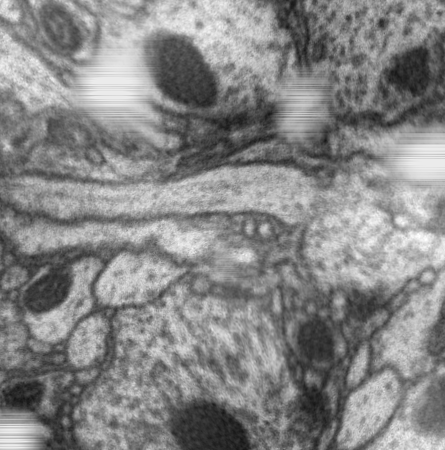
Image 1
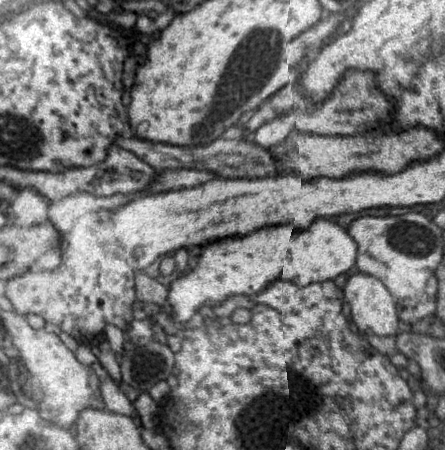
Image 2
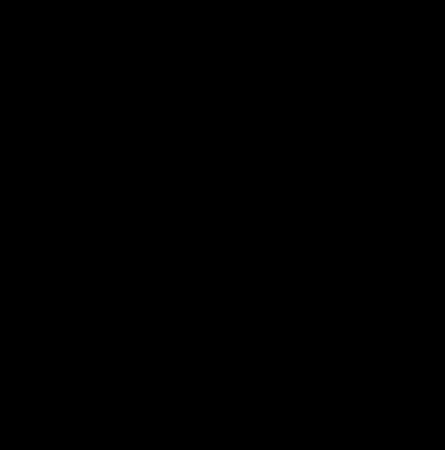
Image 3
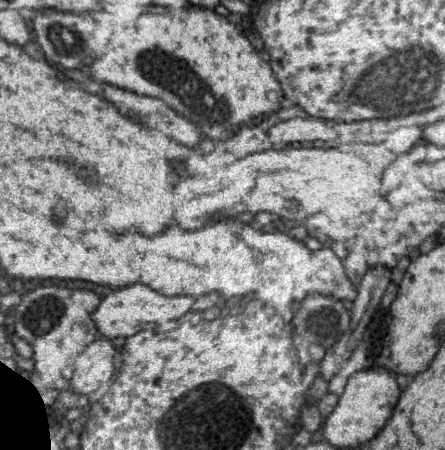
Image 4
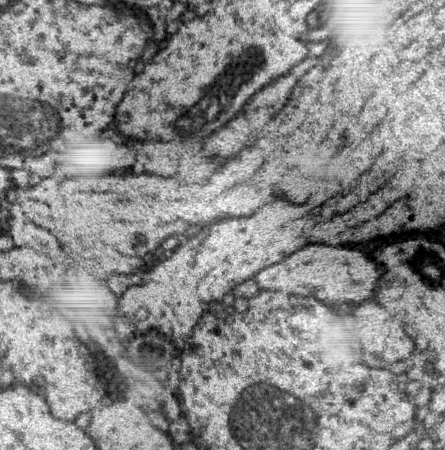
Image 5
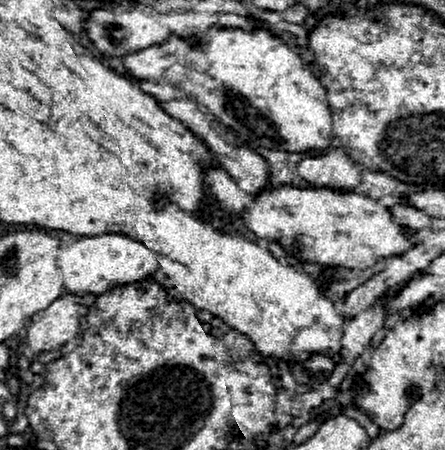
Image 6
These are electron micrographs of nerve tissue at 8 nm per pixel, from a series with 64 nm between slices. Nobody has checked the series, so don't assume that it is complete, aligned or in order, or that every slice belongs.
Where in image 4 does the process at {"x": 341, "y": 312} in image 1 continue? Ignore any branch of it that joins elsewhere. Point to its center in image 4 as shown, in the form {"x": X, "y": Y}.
{"x": 354, "y": 265}

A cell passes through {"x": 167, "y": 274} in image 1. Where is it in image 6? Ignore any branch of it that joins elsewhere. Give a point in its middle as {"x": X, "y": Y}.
{"x": 91, "y": 265}

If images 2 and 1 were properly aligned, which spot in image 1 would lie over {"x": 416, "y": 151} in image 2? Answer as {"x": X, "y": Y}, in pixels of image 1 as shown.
{"x": 37, "y": 198}

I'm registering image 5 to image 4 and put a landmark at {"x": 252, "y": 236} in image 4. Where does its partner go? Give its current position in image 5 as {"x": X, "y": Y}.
{"x": 187, "y": 254}

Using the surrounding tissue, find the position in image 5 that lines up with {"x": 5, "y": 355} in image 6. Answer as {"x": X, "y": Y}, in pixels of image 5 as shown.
{"x": 432, "y": 364}

